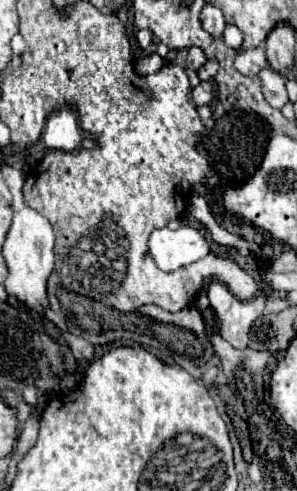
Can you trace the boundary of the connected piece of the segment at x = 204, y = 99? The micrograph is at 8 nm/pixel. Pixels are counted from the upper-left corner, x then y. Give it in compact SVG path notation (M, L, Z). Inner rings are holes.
M202 81L200 85L196 85L194 87L194 91L192 91L192 99L194 99L194 103L200 107L200 105L208 105L210 101L212 101L212 97L214 97L214 93L212 93L212 85L208 83L208 81Z

